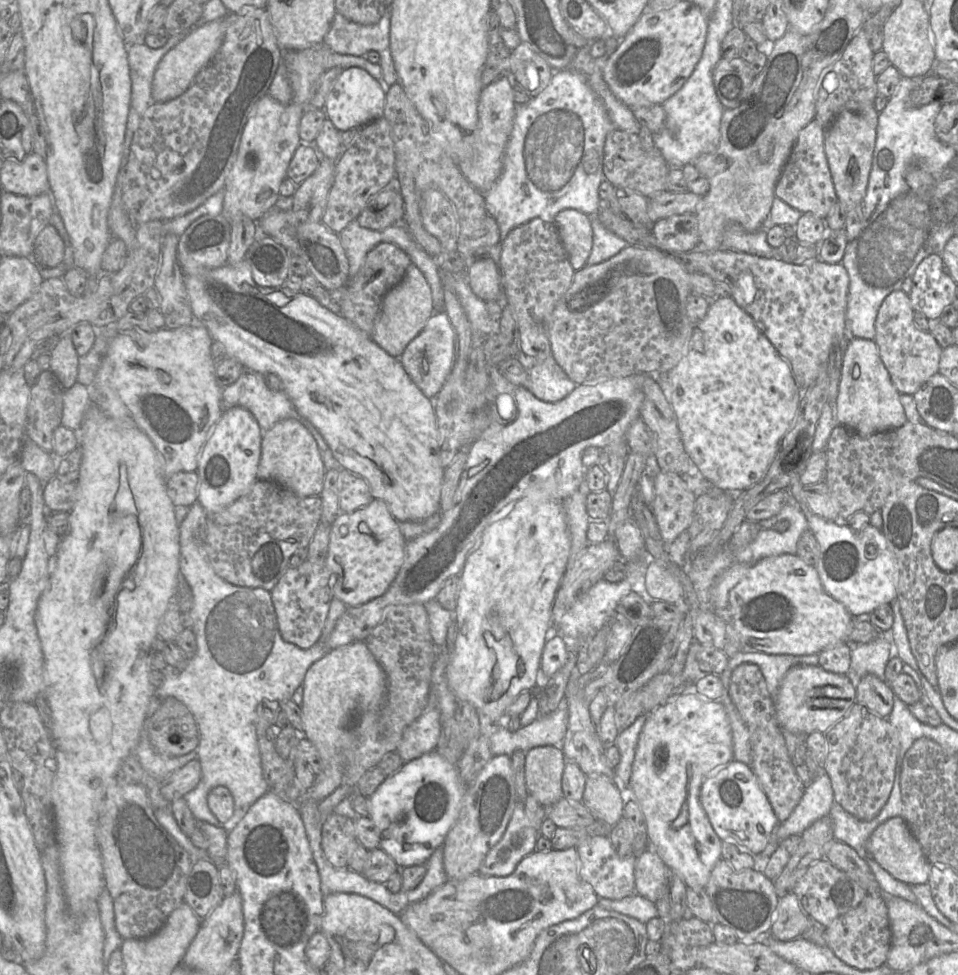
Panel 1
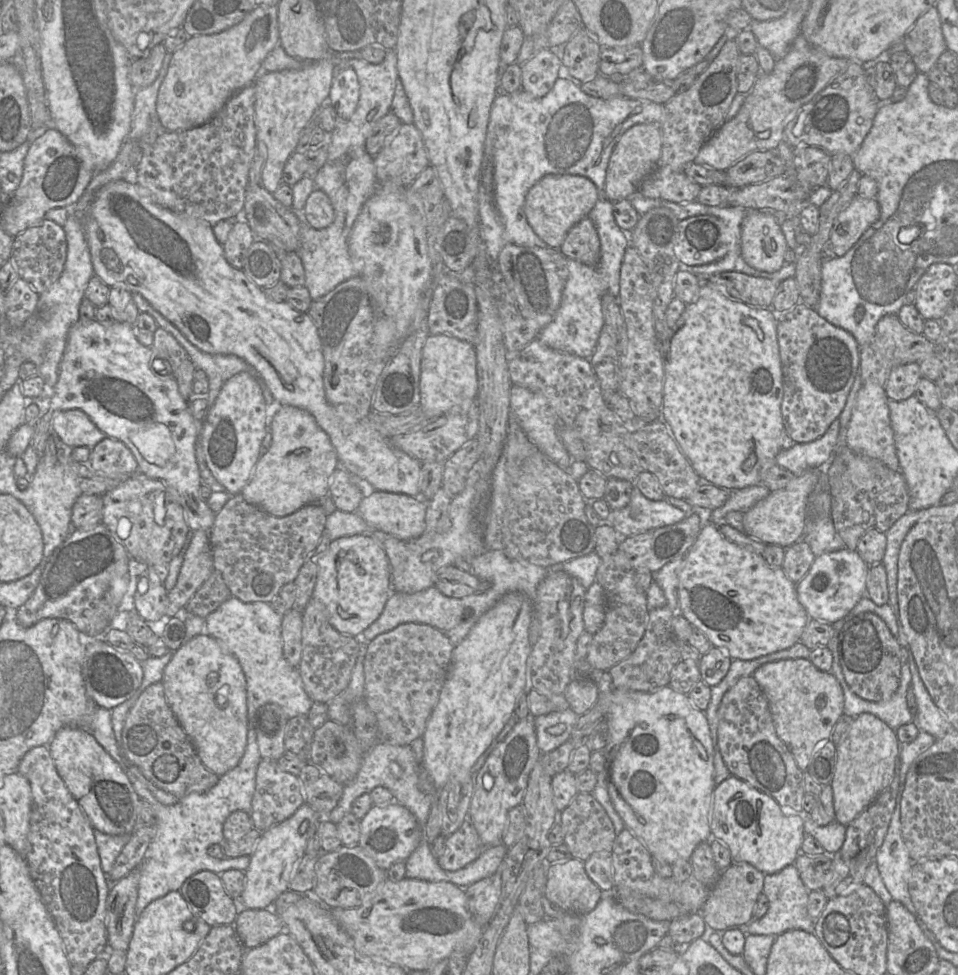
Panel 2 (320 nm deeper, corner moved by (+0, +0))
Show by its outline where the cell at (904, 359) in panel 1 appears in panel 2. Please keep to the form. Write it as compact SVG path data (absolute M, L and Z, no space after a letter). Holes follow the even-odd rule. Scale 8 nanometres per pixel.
M919 363L894 367L884 385L889 399L903 401L915 394L919 381L923 378Z

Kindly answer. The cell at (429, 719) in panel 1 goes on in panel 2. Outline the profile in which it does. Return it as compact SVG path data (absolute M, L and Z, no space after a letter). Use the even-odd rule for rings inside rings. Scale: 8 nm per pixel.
M376 742L364 752L361 767L355 778L344 785L343 794L336 807L327 815L327 818L337 824L342 818L351 813L354 800L364 793L370 793L375 787L383 786L390 790L394 799L406 807L415 817L419 827L425 828L431 803L434 797L423 793L419 788L418 763L415 760L410 745L391 745Z

